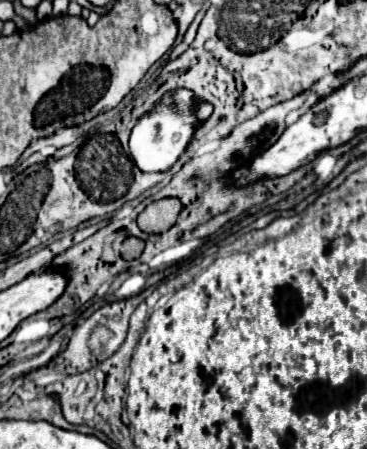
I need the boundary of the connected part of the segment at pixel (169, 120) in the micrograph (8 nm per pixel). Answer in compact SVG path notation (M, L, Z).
M179 89L173 95L165 95L161 99L161 103L153 111L149 111L145 117L141 117L139 123L135 125L135 129L131 131L129 147L131 147L133 161L137 163L137 167L141 171L147 171L147 173L169 169L179 159L179 155L185 151L185 147L193 135L195 123L207 119L209 115L211 115L211 105L207 105L199 99L195 101L191 97L191 91Z

